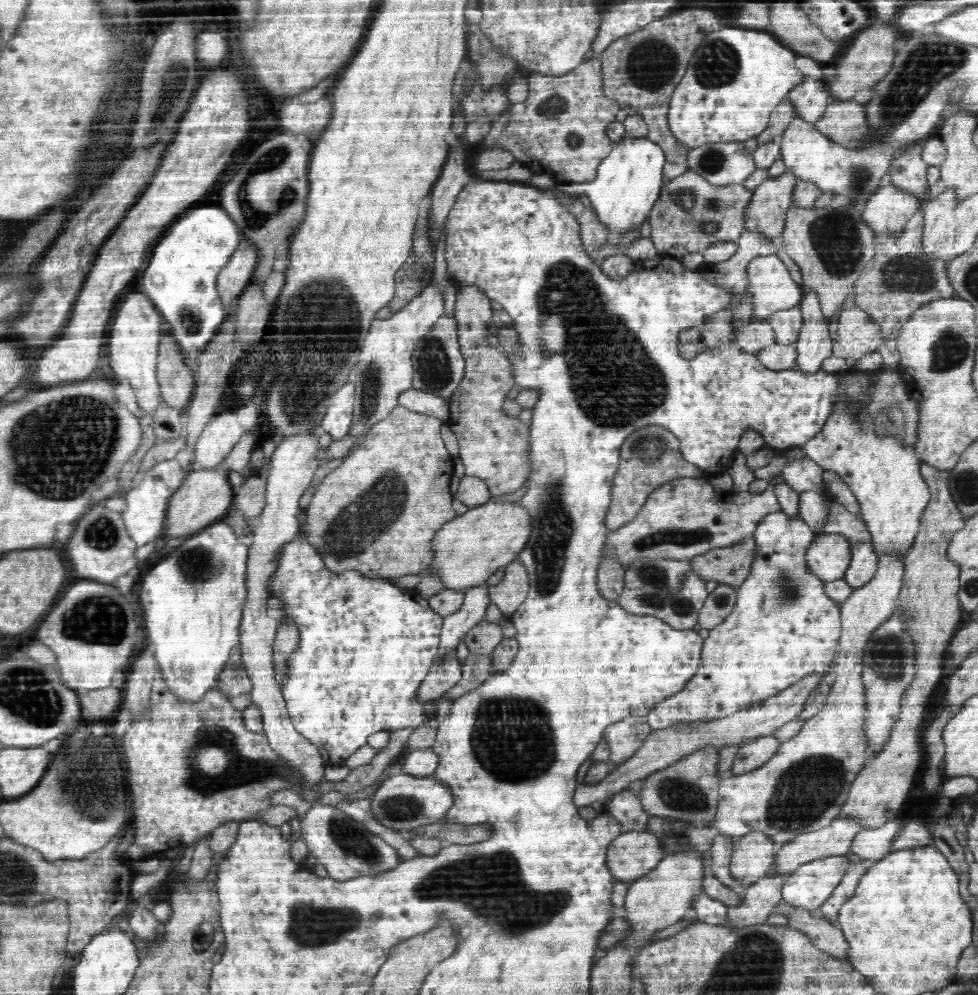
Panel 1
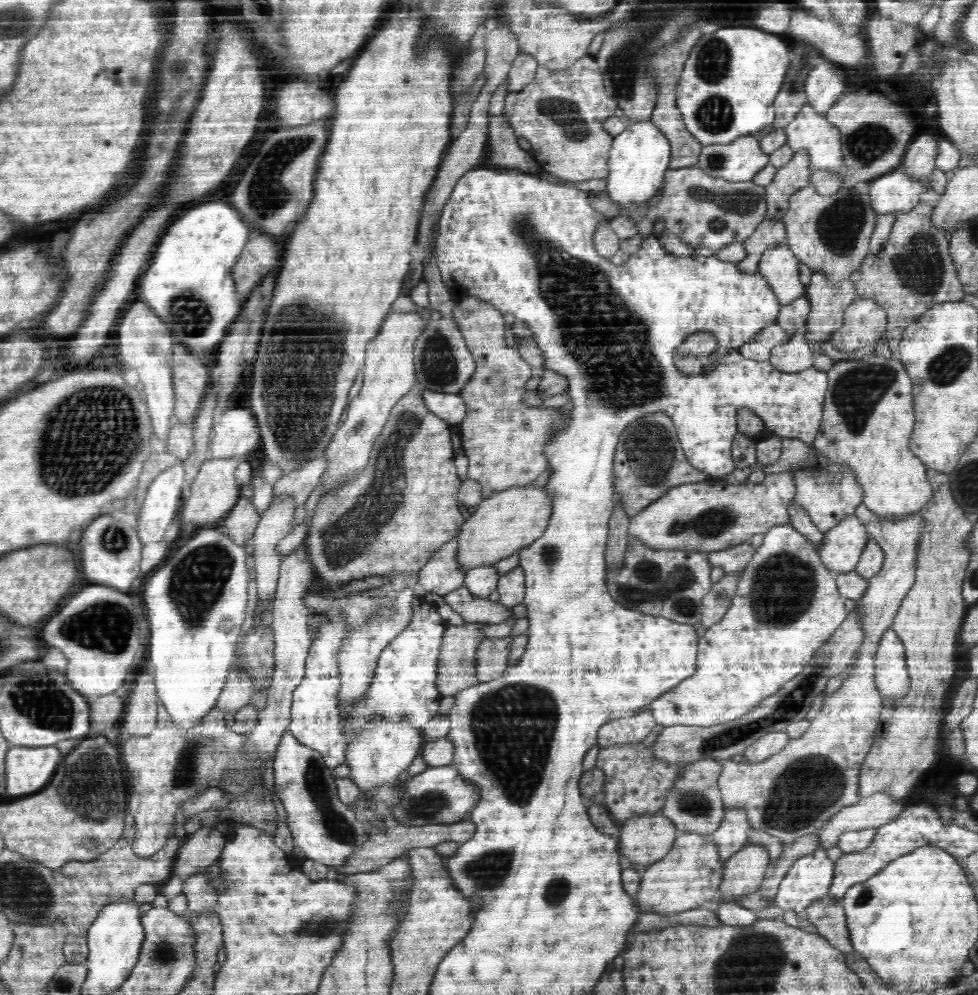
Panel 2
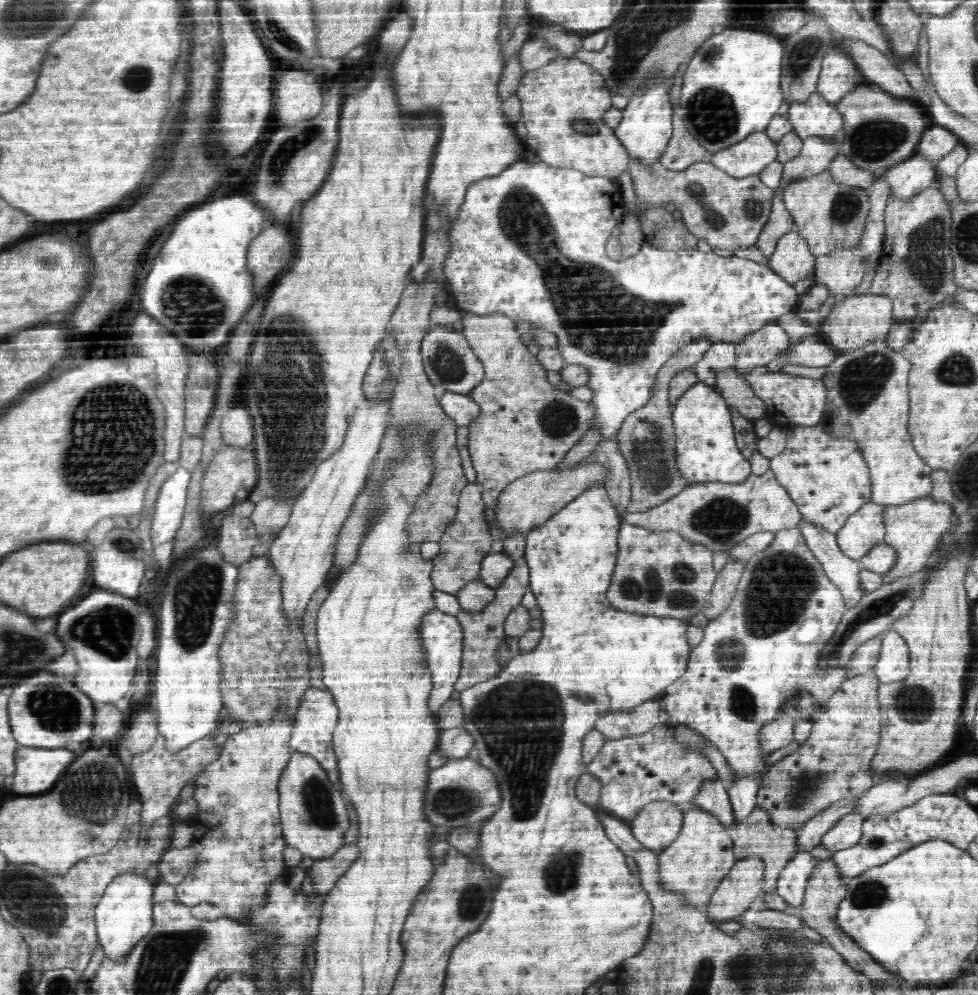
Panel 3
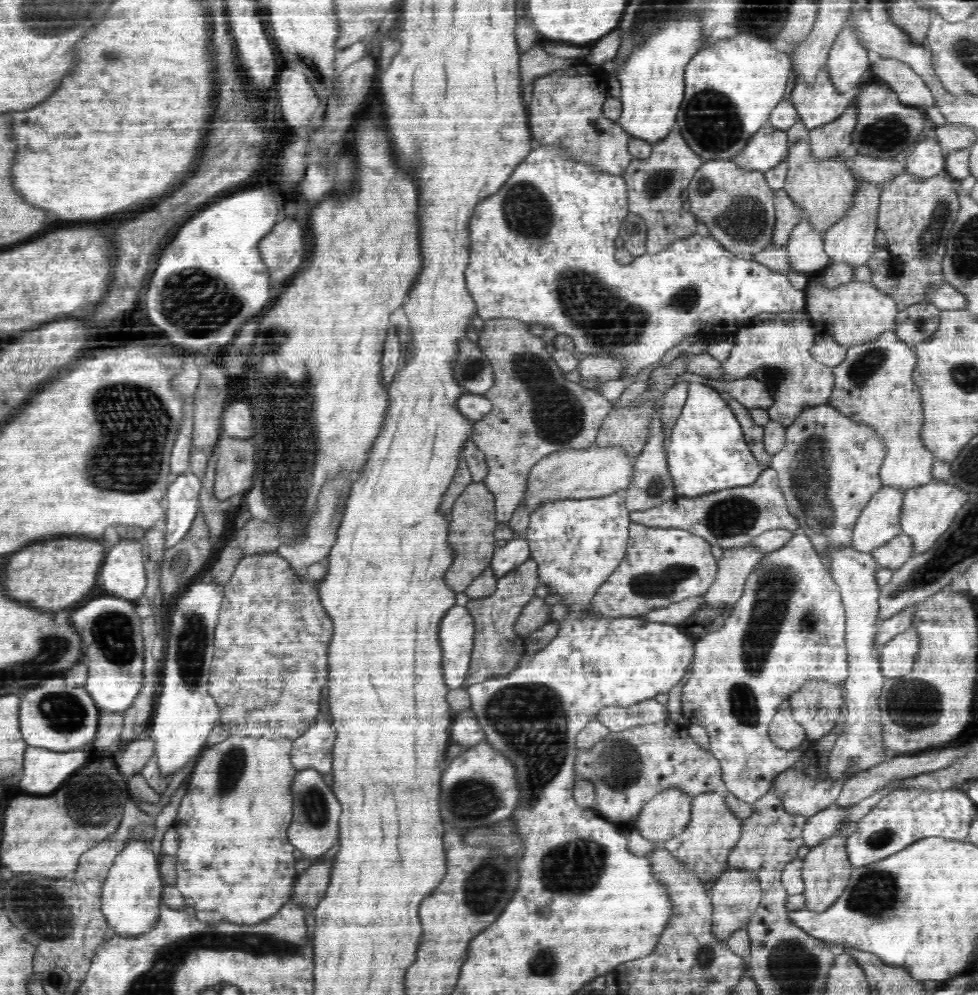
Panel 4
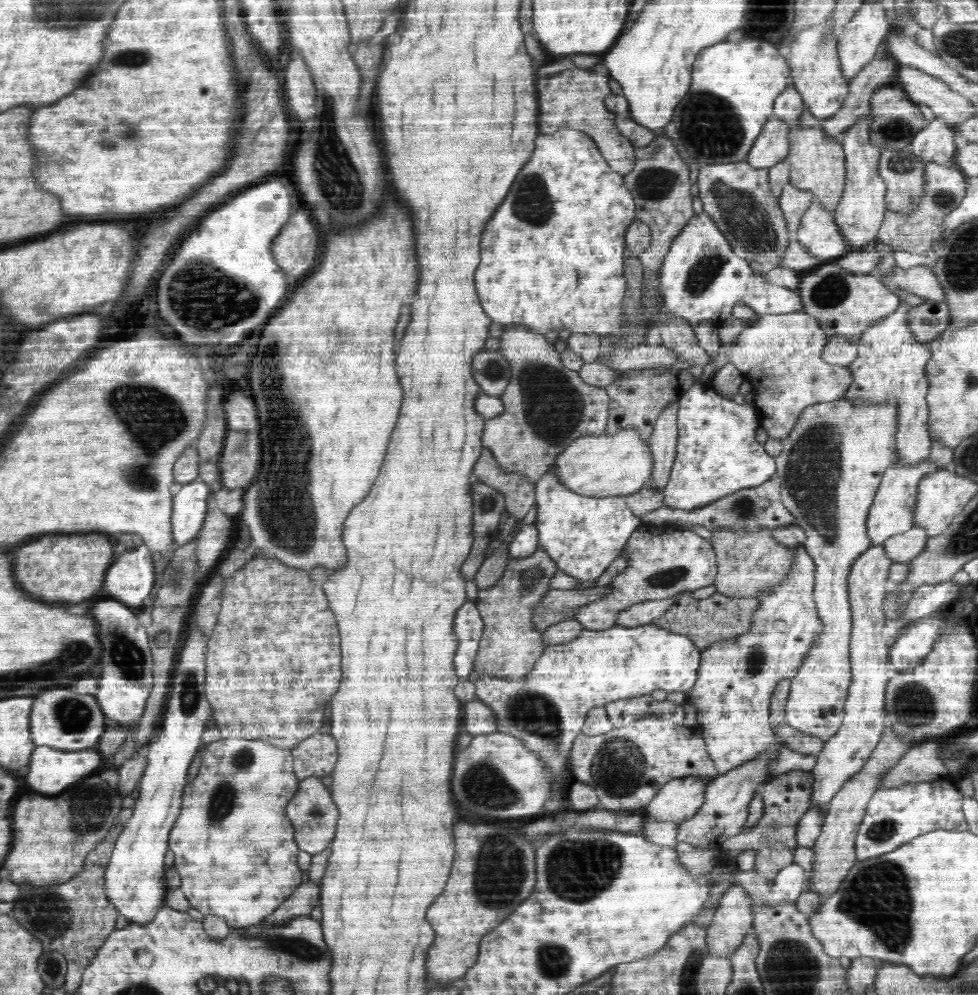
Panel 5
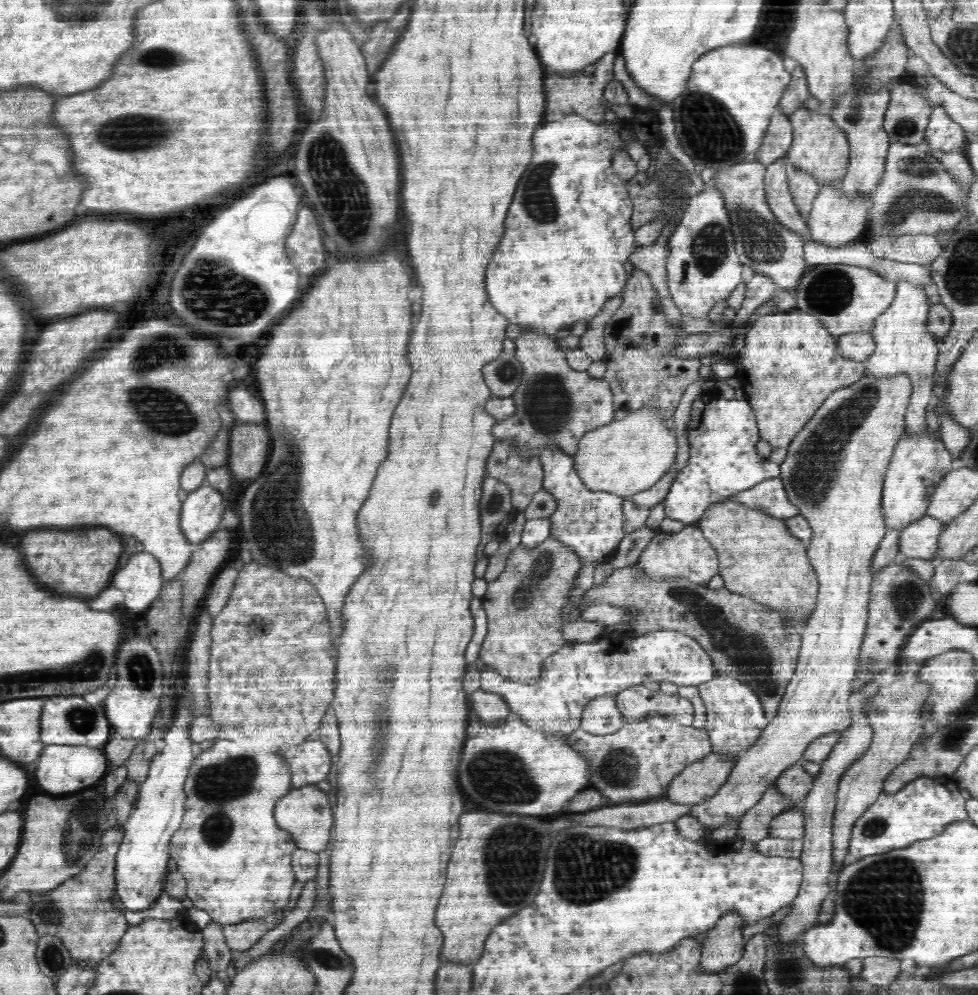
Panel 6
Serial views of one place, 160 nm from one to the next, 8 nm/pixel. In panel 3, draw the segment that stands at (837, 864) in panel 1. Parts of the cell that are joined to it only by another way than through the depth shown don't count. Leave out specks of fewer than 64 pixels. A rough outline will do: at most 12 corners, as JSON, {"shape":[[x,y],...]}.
{"shape":[[798,852],[782,870],[776,893],[801,906],[817,860]]}

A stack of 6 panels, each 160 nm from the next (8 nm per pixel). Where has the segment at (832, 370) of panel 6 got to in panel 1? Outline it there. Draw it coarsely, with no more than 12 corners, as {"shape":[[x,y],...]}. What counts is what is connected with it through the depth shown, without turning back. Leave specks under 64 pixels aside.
{"shape":[[768,320],[740,327],[733,341],[756,354],[775,342]]}

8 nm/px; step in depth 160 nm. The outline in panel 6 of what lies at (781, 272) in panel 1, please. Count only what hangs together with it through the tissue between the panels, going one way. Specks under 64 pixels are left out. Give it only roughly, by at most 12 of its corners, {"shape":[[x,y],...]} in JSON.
{"shape":[[840,181],[813,200],[811,240],[846,246],[867,228],[870,196],[846,198]]}

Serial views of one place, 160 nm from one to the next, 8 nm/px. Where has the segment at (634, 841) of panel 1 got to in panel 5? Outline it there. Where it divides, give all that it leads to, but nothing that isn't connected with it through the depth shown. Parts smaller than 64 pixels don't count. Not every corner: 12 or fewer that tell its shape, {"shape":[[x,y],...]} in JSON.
{"shape":[[712,778],[664,784],[645,806],[646,820],[676,824],[694,816]]}

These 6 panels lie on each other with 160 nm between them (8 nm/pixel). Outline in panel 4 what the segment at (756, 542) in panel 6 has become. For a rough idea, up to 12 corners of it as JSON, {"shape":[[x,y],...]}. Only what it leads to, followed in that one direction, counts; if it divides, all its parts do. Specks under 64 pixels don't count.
{"shape":[[755,545],[724,549],[704,603],[733,604],[766,558]]}

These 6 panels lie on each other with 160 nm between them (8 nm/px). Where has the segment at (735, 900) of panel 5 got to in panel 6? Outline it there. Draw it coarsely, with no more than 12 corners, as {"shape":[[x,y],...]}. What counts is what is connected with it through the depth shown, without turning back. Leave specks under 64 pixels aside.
{"shape":[[736,912],[701,946],[700,970],[719,973],[742,958],[745,926]]}

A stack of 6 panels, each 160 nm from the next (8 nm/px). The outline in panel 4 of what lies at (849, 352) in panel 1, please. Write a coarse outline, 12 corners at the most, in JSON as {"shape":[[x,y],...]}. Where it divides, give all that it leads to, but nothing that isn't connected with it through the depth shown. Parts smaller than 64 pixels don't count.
{"shape":[[862,282],[806,290],[824,337],[850,347],[895,328],[899,306]]}

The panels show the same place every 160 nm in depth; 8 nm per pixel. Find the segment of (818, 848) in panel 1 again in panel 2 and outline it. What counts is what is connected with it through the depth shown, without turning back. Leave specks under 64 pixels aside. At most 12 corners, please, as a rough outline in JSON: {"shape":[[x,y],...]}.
{"shape":[[876,792],[838,811],[818,835],[834,848],[848,830],[877,828],[894,820],[903,799]]}

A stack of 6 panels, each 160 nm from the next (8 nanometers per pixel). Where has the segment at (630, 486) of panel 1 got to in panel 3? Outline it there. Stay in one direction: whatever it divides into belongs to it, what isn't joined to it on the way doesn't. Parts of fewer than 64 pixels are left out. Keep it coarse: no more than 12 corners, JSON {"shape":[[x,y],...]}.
{"shape":[[694,339],[658,370],[648,404],[617,431],[632,485],[628,513],[689,485],[676,466],[669,385],[698,363]]}

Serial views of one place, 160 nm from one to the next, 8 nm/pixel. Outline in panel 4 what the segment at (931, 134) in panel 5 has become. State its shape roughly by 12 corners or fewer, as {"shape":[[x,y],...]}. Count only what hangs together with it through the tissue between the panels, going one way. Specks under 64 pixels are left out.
{"shape":[[935,139],[919,141],[906,154],[906,174],[936,176],[946,152]]}

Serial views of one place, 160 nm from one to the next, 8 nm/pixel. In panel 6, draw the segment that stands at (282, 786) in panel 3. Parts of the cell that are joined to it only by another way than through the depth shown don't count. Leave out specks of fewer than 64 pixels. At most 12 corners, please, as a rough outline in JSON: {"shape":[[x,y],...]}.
{"shape":[[314,785],[292,788],[274,808],[297,848],[322,852],[332,804]]}

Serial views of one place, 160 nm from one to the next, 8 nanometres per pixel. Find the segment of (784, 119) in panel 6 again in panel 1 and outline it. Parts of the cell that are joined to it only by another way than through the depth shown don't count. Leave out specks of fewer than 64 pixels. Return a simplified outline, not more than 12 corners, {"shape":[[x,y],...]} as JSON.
{"shape":[[742,142],[691,148],[686,165],[716,186],[756,169]]}

